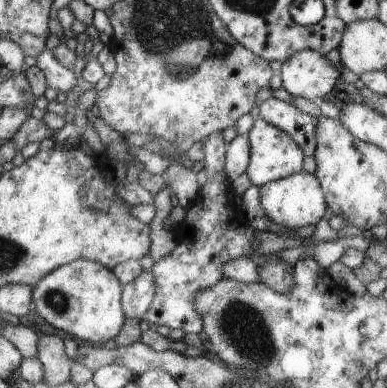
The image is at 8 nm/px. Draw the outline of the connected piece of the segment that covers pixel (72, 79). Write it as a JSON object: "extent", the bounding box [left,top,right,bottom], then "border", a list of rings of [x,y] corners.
{"extent":[37,50,77,93],"border":[[[43,50],[37,56],[37,66],[45,74],[48,87],[61,93],[71,93],[77,85],[77,75],[73,68],[66,68],[57,61],[51,50]]]}

